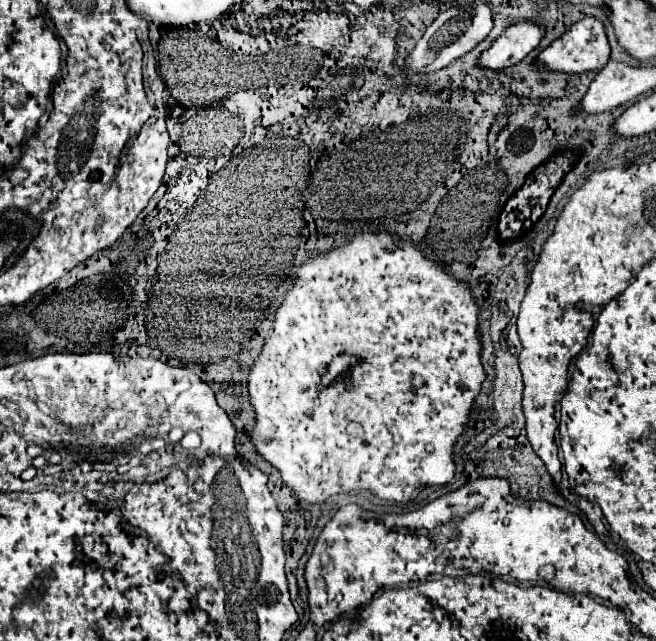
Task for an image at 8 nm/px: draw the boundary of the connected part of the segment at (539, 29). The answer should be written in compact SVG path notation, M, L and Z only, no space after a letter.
M520 21L510 25L500 37L494 39L490 49L480 55L484 69L504 69L522 61L532 49L538 47L546 29L536 21Z

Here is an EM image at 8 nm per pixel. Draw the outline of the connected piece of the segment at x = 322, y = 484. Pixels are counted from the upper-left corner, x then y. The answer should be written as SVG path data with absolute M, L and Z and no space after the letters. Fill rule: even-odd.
M354 233L352 239L348 239L344 245L338 245L334 249L322 251L322 253L310 253L308 259L296 269L294 275L294 285L278 305L278 309L272 315L272 333L266 337L262 351L258 359L254 361L250 375L248 375L248 393L250 393L250 403L256 413L256 425L252 429L250 441L254 443L256 451L270 463L274 465L280 475L282 483L292 489L300 499L306 503L324 503L328 497L338 495L338 493L350 493L350 491L360 491L366 489L378 499L391 503L408 503L416 499L416 495L430 485L444 485L454 477L456 465L454 465L454 445L458 437L466 431L468 421L470 421L470 411L474 407L474 399L480 393L480 387L486 379L486 371L480 361L482 353L482 343L478 339L478 305L476 297L472 295L470 287L460 281L458 277L448 275L440 265L432 263L430 259L424 257L424 253L414 245L408 243L406 247L384 247L386 243L386 233ZM340 353L352 353L356 357L362 357L362 363L352 369L352 381L354 389L346 391L344 383L338 381L330 387L326 387L322 393L316 391L316 385L326 371L328 361ZM352 423L358 423L362 427L362 433L358 429L352 429Z

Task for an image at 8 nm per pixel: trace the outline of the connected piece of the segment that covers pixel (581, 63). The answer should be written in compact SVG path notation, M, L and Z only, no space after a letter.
M580 17L562 37L552 41L540 55L538 65L544 65L552 71L572 71L572 73L584 73L584 71L598 71L602 69L610 59L610 45L606 39L604 23L596 17Z

